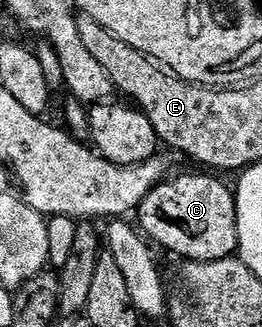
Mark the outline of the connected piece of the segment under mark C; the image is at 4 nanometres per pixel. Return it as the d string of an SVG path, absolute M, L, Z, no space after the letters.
M177 173L167 182L158 184L158 188L142 200L138 211L139 229L157 247L165 246L170 253L181 254L181 259L190 262L231 258L238 250L238 216L233 187L219 182L215 173L200 173L204 174Z

